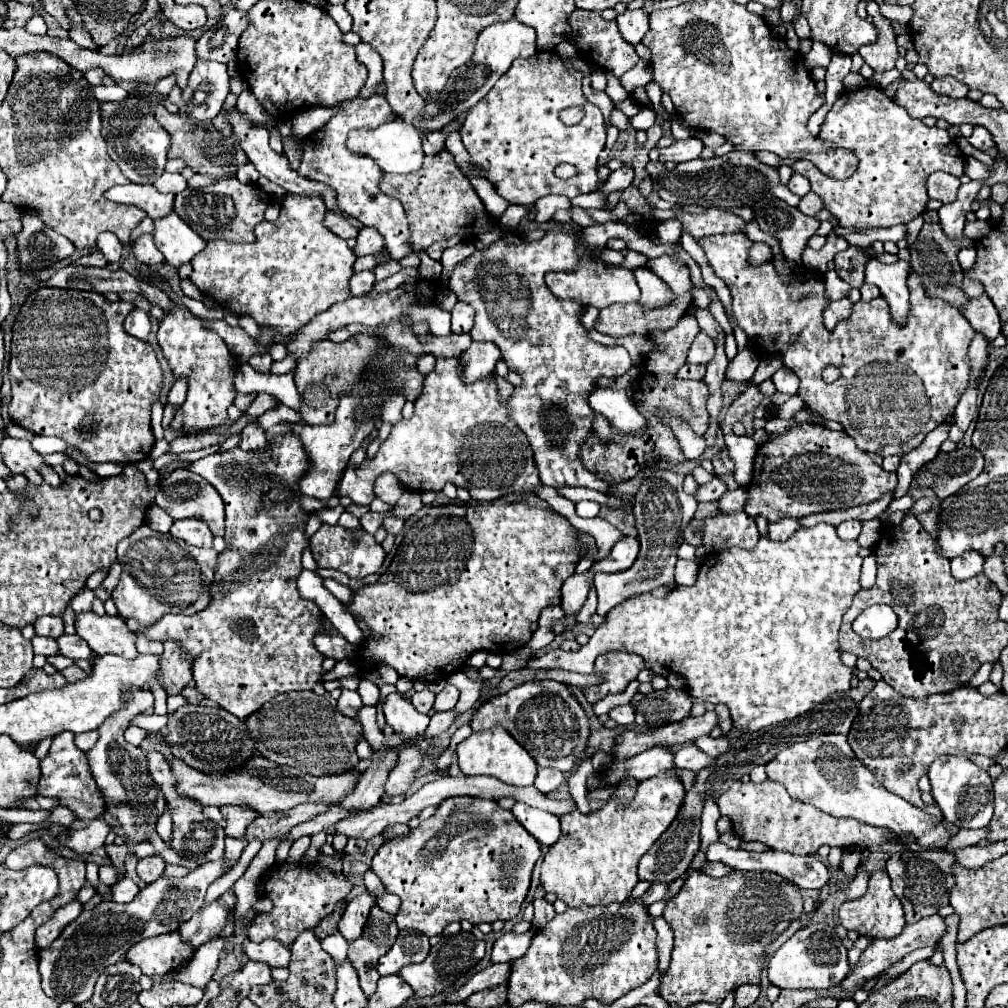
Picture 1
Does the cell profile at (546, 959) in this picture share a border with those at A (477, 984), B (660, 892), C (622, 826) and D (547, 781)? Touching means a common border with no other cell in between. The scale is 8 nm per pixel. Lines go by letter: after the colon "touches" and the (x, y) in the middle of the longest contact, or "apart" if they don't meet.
A: touches (510, 972)
B: touches (643, 901)
C: touches (598, 905)
D: apart

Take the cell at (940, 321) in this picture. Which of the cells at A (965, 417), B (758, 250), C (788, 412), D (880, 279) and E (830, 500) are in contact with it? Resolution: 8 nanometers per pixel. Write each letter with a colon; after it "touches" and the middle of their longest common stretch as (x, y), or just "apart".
A: touches (958, 400)
B: touches (752, 264)
C: touches (802, 399)
D: touches (909, 304)
E: touches (855, 442)

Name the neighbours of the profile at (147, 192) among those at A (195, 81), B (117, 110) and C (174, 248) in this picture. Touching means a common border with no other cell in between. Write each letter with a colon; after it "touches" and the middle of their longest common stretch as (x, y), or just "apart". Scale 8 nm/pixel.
A: apart
B: touches (141, 183)
C: touches (163, 216)

